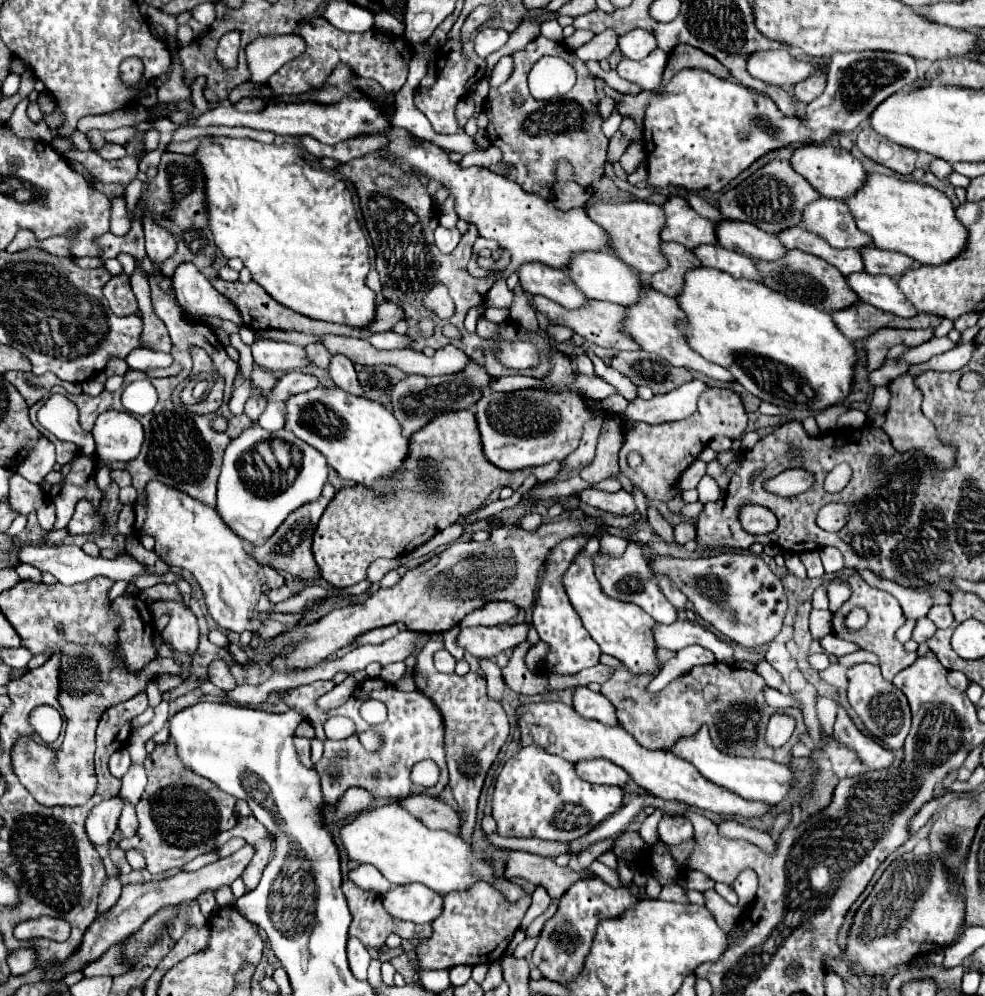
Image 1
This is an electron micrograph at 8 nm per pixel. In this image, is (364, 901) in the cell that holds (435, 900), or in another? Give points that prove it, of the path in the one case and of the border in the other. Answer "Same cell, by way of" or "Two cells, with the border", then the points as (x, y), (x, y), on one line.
Two cells, with the border (381, 895), (383, 907), (385, 907), (386, 912), (390, 913), (390, 916), (393, 916), (398, 920), (414, 922), (414, 924), (432, 923)

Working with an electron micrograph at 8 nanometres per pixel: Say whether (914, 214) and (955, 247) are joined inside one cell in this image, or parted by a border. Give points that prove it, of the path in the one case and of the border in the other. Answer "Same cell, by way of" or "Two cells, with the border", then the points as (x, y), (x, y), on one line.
Same cell, by way of (921, 236)

